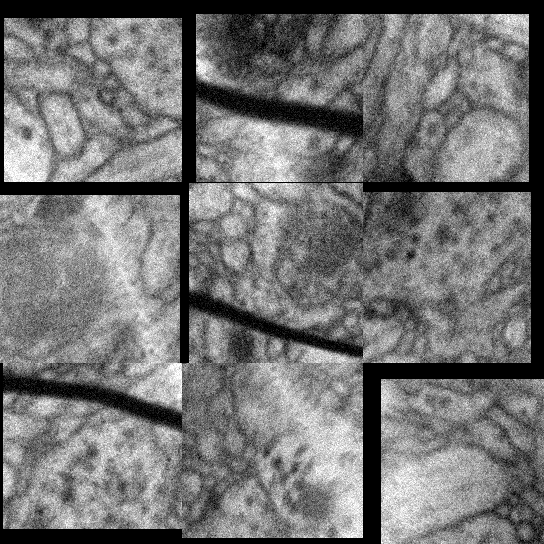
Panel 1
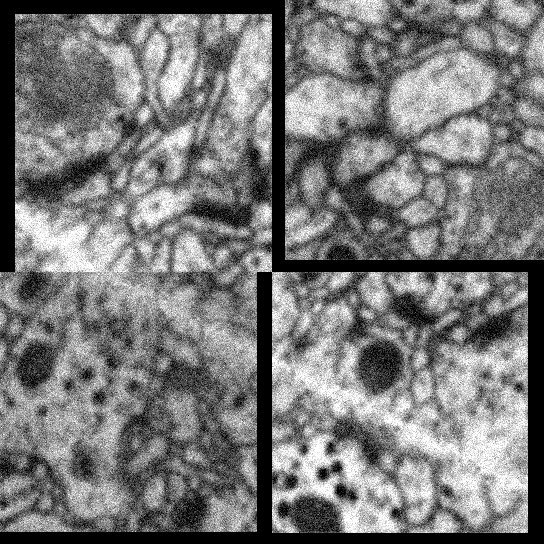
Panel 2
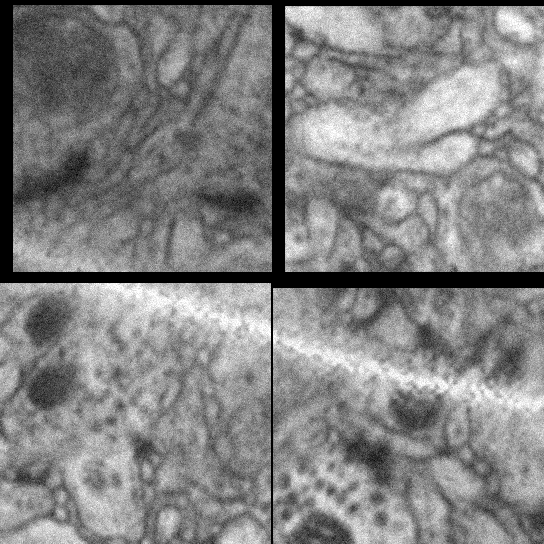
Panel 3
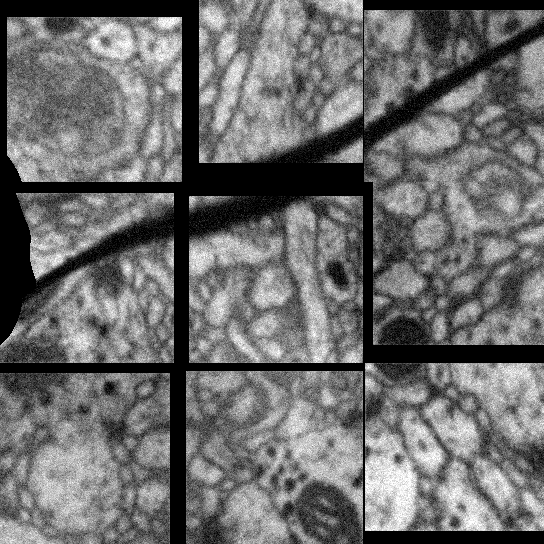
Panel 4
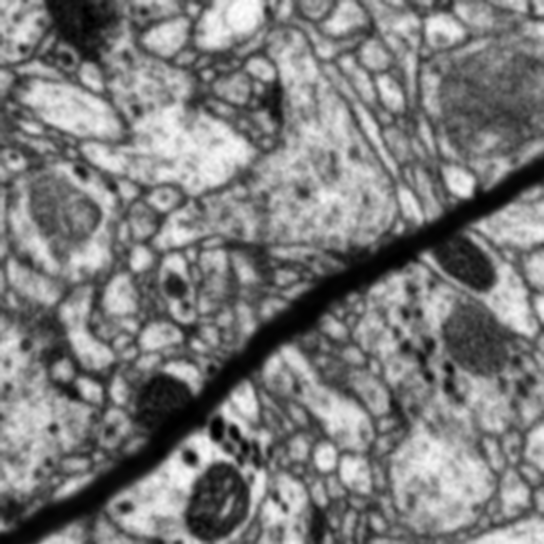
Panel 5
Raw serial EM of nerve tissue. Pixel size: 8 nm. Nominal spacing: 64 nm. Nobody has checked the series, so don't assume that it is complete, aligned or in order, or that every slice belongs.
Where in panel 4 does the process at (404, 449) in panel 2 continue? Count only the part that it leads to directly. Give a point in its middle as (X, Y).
(458, 434)

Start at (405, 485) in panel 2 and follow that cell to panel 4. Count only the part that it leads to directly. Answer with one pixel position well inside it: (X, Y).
(421, 443)

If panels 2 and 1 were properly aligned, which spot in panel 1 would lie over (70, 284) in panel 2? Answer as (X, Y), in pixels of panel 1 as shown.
(77, 446)

